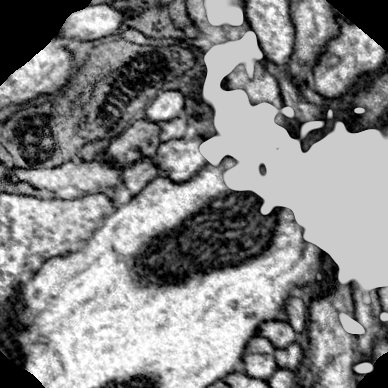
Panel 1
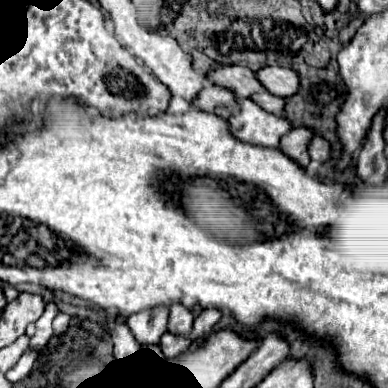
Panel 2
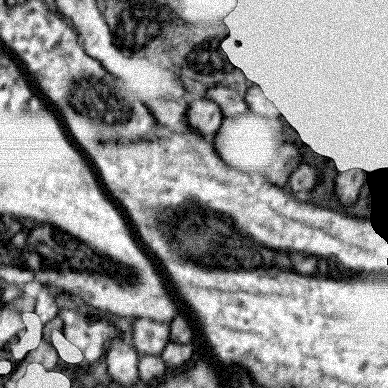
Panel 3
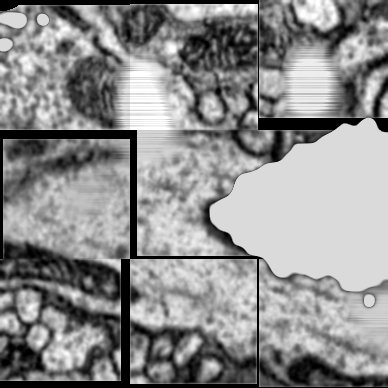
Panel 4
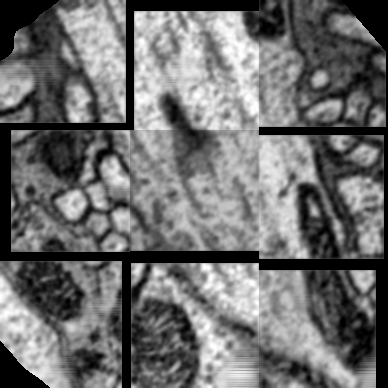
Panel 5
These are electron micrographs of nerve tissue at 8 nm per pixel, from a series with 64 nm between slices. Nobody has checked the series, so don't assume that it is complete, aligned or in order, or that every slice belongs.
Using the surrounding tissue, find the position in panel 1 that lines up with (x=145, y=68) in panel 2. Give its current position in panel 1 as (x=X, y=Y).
(x=72, y=195)

